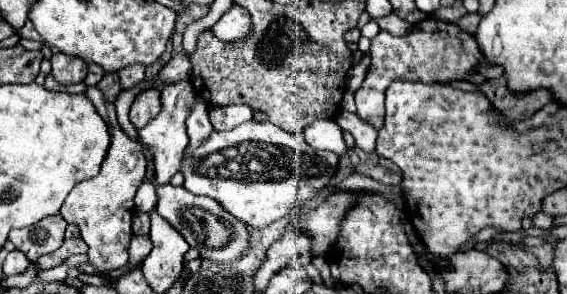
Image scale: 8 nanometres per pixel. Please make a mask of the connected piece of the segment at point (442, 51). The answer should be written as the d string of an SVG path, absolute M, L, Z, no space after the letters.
M434 16L422 20L404 36L392 36L390 32L380 30L380 34L372 38L370 56L370 72L366 74L362 90L358 90L354 98L358 116L376 130L380 130L384 122L384 92L392 80L420 84L450 84L454 80L464 80L476 74L482 66L494 66L494 62L486 60L472 34L458 28L458 24L446 24L444 20L438 20Z

